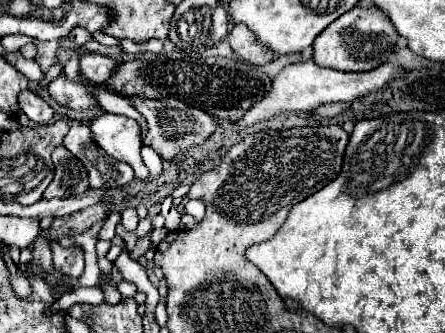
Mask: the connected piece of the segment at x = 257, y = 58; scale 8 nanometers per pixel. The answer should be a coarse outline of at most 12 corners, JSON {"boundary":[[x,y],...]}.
{"boundary":[[244,24],[228,34],[232,50],[248,64],[274,60]]}

